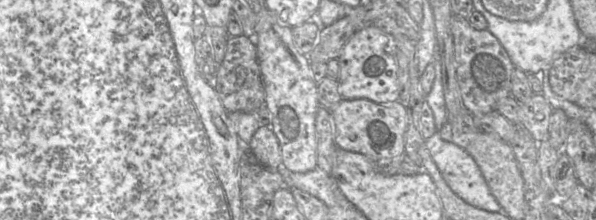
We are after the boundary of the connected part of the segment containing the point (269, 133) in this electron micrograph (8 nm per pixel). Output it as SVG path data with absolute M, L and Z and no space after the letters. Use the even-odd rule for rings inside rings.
M260 126L248 147L253 157L266 168L278 170L282 158L278 139L269 126Z

